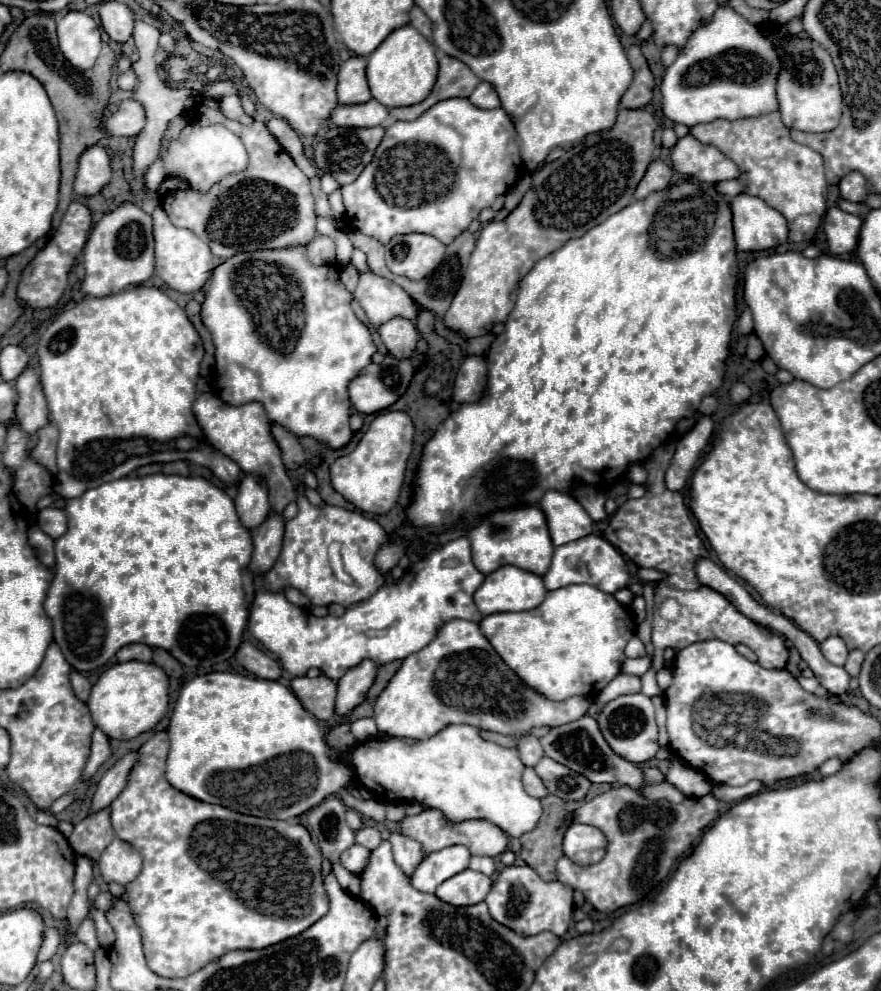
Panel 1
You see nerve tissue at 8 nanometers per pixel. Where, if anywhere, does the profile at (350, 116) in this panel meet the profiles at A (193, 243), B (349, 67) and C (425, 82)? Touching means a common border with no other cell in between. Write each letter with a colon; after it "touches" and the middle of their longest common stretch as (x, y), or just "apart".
A: apart
B: touches (355, 103)
C: touches (380, 103)

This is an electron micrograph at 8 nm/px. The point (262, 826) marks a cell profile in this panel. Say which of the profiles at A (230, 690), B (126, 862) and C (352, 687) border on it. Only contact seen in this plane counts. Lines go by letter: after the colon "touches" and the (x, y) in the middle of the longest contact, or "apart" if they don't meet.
A: touches (206, 801)
B: touches (139, 855)
C: apart

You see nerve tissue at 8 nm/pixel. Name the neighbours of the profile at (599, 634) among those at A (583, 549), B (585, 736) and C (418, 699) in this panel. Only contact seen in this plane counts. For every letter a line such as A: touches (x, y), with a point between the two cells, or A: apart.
A: touches (583, 583)
B: apart
C: touches (519, 676)

